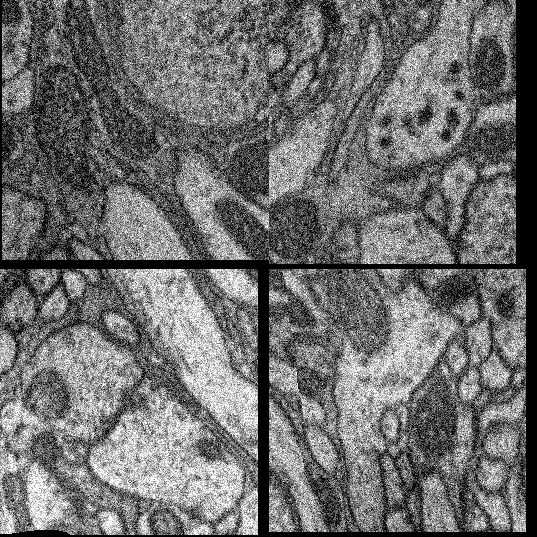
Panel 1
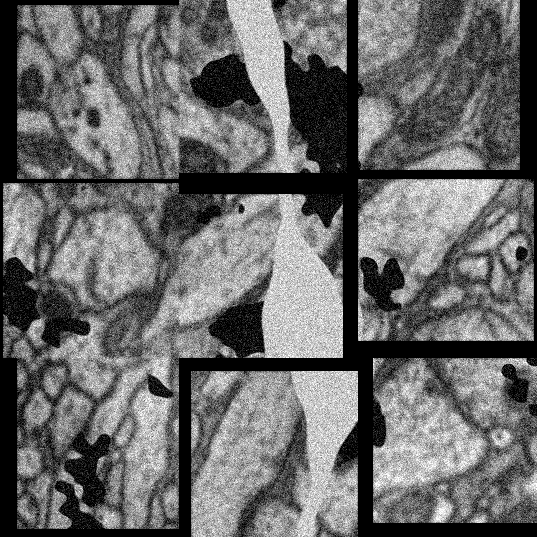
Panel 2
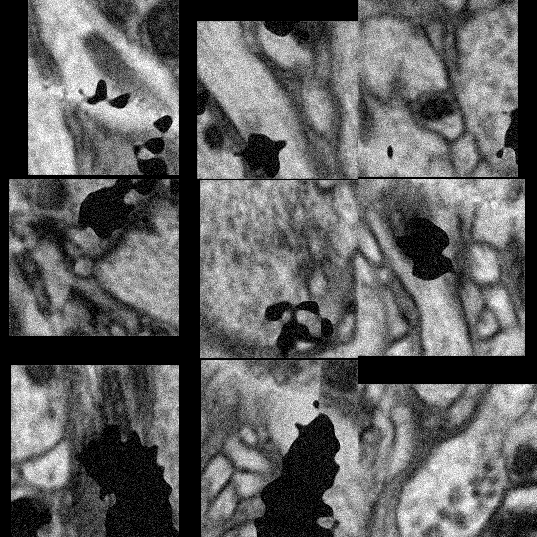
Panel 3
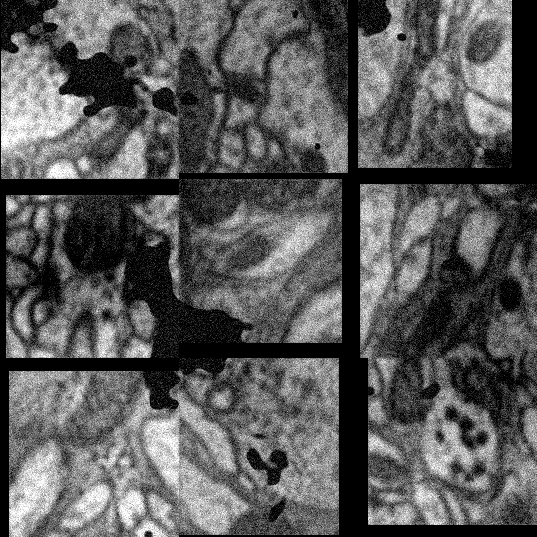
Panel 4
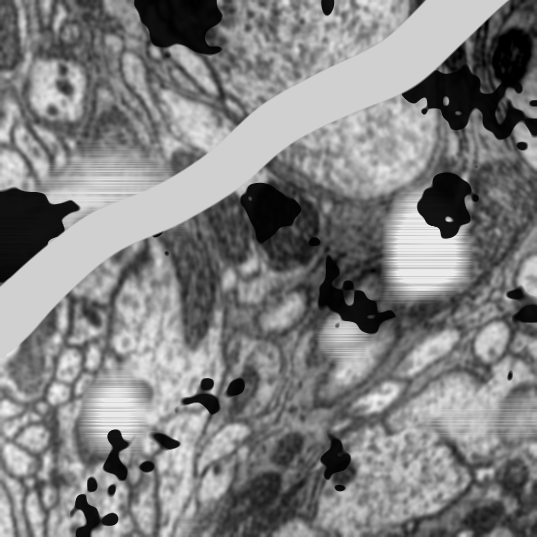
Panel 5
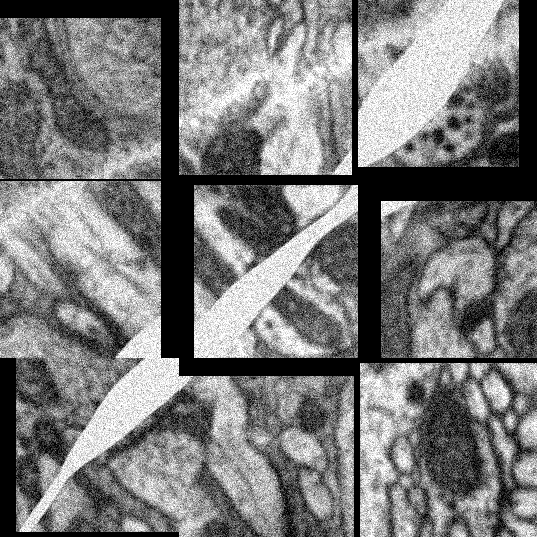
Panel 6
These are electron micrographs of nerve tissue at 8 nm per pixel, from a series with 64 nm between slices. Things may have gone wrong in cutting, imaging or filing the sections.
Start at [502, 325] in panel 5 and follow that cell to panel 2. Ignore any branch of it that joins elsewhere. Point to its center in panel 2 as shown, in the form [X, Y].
[473, 269]

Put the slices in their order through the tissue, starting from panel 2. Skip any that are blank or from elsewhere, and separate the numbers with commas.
2, 3, 1, 6, 4, 5

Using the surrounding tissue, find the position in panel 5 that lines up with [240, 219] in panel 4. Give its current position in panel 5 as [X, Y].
[253, 263]

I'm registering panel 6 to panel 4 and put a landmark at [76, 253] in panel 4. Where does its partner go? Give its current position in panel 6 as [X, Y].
[472, 479]

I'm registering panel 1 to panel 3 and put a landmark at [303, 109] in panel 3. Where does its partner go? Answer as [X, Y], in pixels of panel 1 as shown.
[313, 451]

